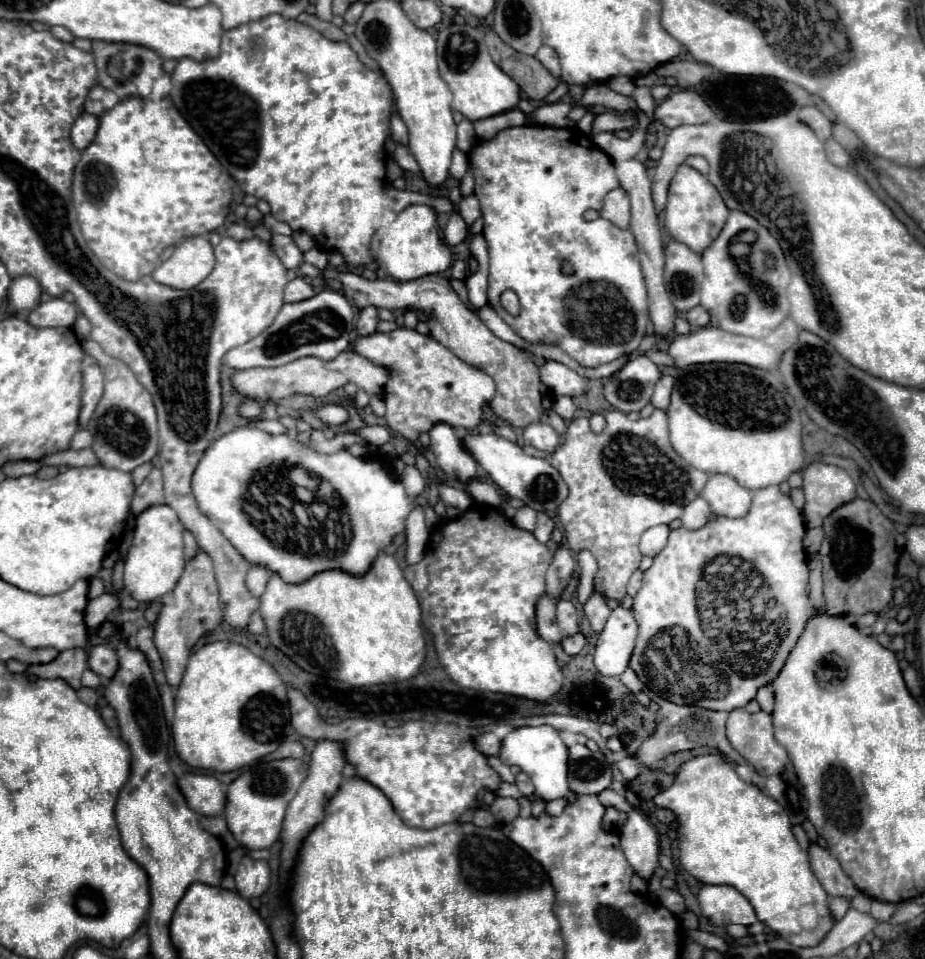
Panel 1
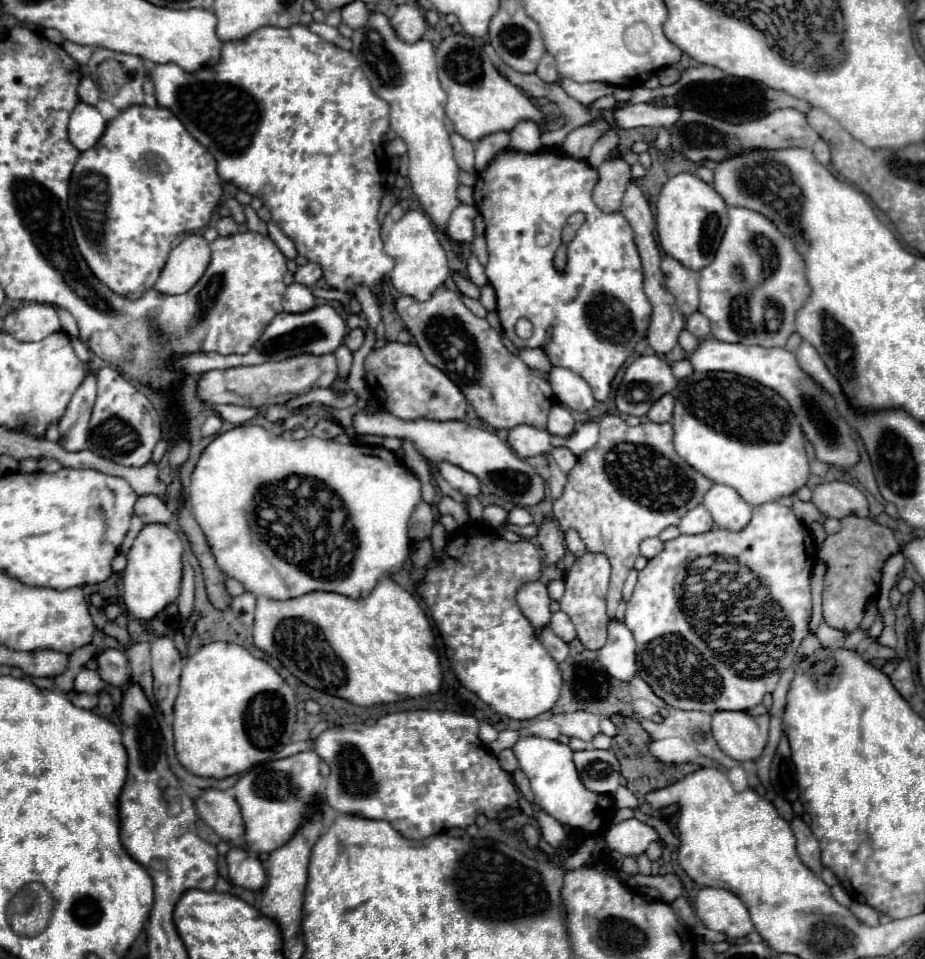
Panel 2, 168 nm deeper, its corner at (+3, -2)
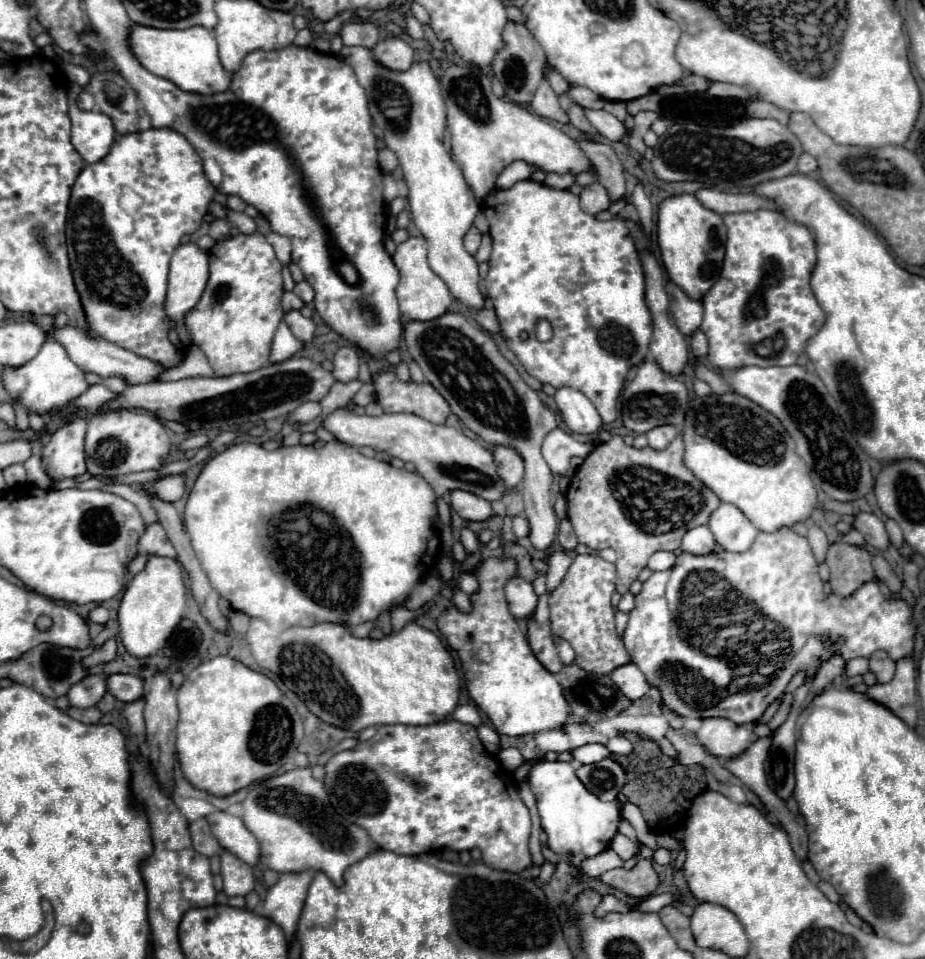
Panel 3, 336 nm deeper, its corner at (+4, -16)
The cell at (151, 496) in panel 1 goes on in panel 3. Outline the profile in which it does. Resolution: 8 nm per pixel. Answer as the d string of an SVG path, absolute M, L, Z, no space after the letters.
M158 522L146 526L146 530L144 530L144 534L140 536L140 542L138 542L138 552L140 554L156 554L156 556L176 558L176 550L170 544L170 540L166 538L166 532Z

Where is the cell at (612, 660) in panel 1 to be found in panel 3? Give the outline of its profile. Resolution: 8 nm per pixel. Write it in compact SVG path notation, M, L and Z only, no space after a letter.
M626 662L624 666L612 670L608 676L630 700L638 700L650 692L650 684L646 684L646 678L642 676L640 668L634 662Z

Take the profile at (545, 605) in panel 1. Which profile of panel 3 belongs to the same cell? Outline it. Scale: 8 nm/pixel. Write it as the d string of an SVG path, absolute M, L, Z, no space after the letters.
M516 576L514 580L508 580L506 584L506 598L510 604L510 612L516 620L528 620L538 604L538 596L524 578Z

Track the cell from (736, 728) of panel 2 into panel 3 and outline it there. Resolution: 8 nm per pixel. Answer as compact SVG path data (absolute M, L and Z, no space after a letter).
M726 718L702 720L696 736L710 754L724 760L740 756L758 740L758 736L748 726L738 726Z

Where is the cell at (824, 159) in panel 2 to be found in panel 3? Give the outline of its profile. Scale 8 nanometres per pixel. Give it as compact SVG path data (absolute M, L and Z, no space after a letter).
M802 154L802 160L798 160L798 172L802 174L814 174L818 170L818 162L810 154Z

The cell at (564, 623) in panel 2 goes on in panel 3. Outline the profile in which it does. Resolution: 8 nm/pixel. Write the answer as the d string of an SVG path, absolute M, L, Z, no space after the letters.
M556 638L554 644L556 644L556 650L560 654L562 664L572 664L574 662L574 648L566 640L562 640L562 638Z

